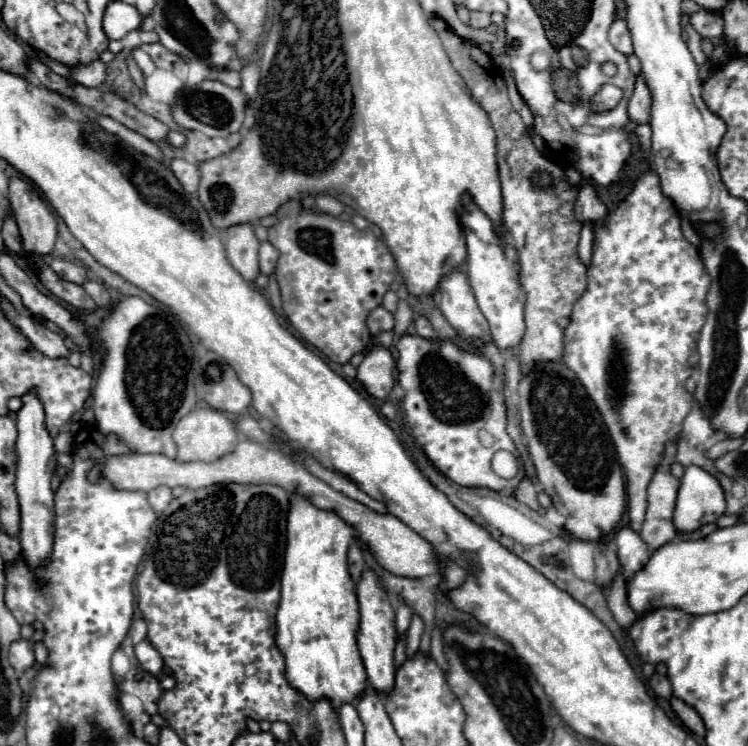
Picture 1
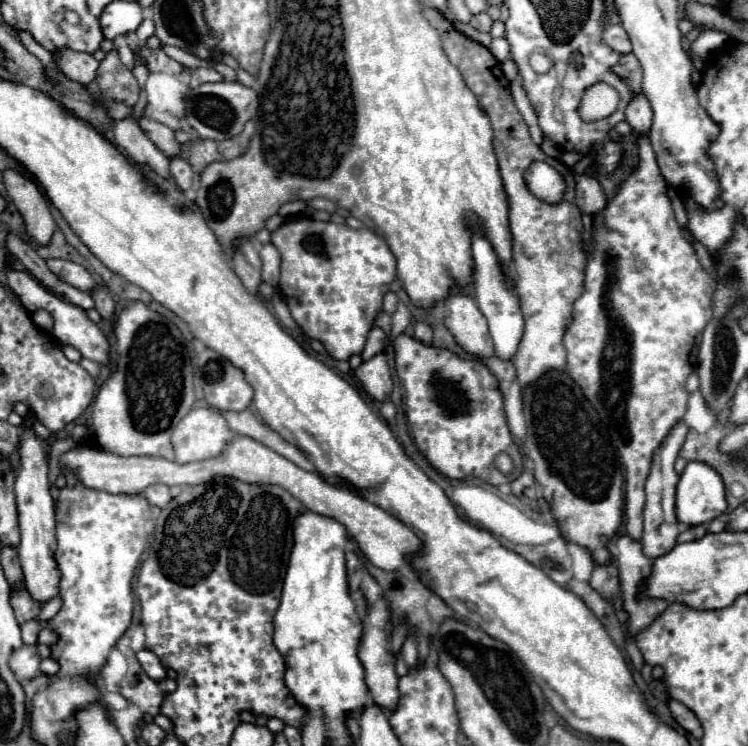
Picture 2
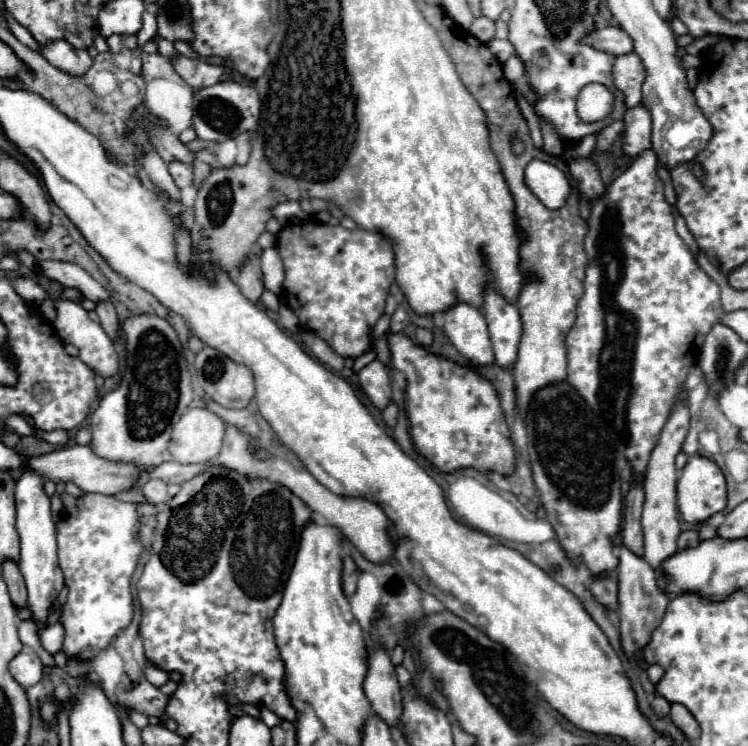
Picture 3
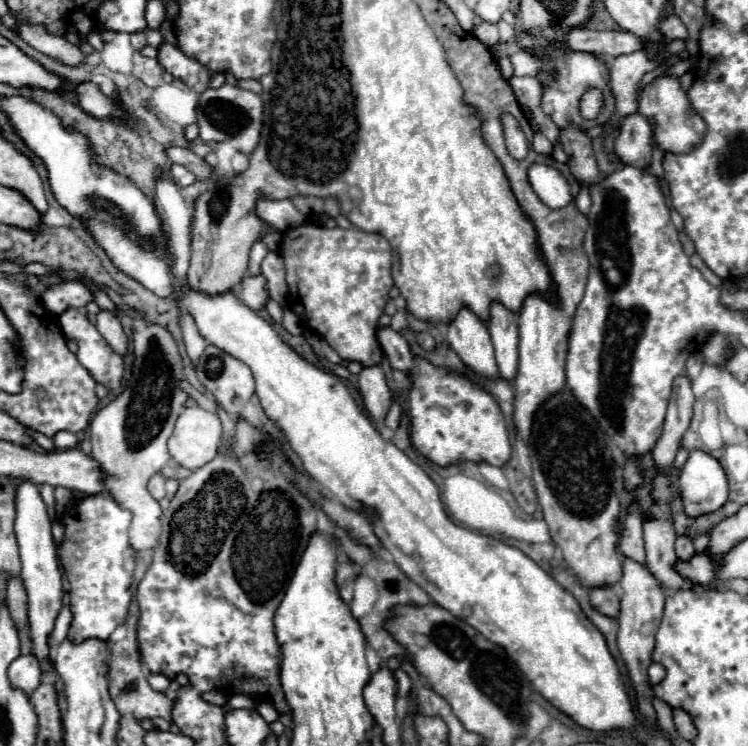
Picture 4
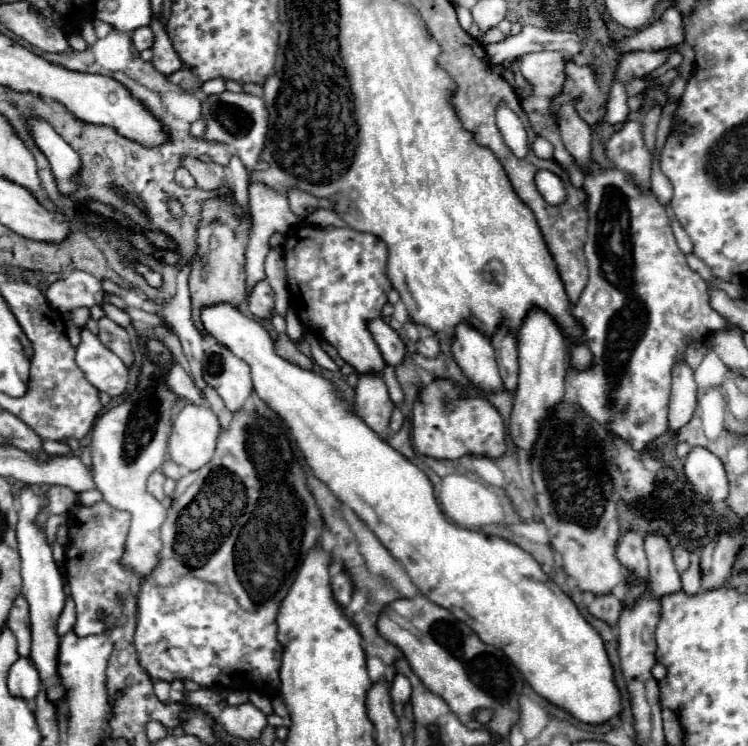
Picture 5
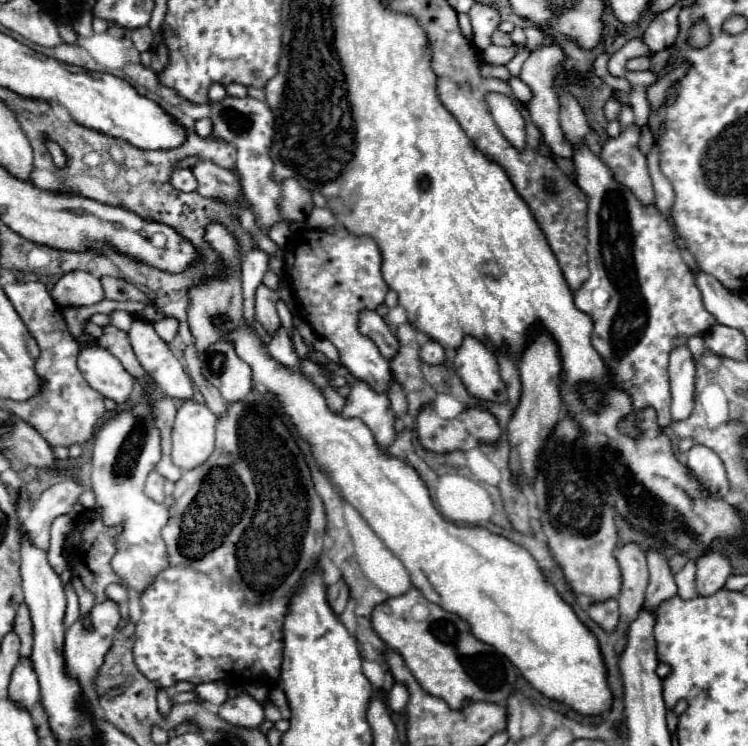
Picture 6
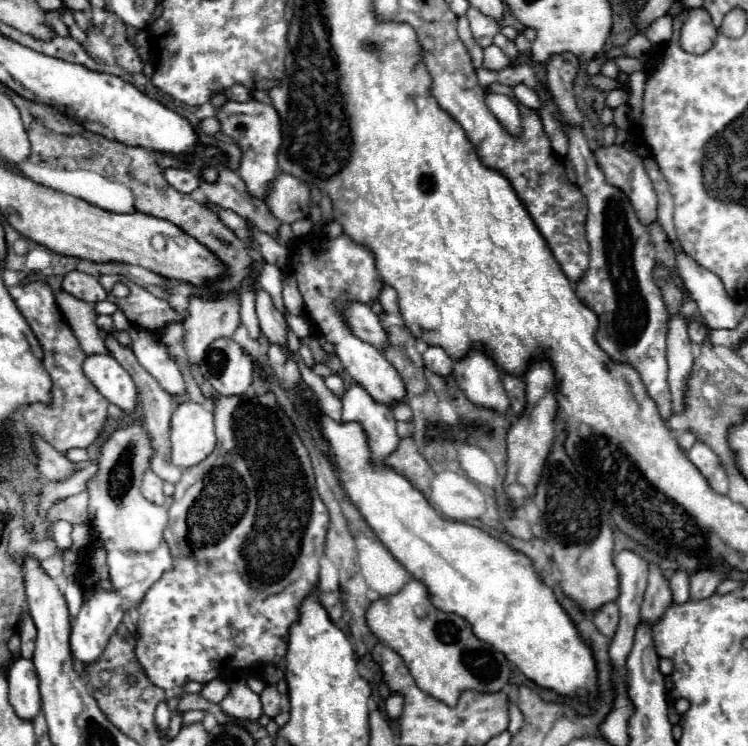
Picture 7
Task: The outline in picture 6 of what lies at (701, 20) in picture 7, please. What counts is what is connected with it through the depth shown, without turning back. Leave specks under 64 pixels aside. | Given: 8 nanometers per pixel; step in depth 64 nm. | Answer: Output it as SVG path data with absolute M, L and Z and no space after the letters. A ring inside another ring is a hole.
M698 22L692 30L690 30L690 44L694 48L700 48L700 46L706 46L710 40L710 32L708 32L708 26L704 22Z

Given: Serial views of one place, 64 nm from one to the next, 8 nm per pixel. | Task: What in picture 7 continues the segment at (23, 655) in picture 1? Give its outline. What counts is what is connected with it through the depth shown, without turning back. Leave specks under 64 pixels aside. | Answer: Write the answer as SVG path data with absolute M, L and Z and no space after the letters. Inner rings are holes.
M16 658L8 672L10 684L10 704L16 714L24 720L32 720L40 710L40 692L38 692L38 676L32 660Z

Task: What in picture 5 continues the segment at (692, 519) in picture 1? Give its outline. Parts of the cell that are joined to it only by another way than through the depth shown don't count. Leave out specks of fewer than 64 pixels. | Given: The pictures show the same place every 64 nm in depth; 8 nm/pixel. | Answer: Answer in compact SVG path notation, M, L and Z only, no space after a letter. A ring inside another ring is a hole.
M696 446L686 456L686 482L692 492L704 502L724 502L728 498L728 478L722 462L706 448Z

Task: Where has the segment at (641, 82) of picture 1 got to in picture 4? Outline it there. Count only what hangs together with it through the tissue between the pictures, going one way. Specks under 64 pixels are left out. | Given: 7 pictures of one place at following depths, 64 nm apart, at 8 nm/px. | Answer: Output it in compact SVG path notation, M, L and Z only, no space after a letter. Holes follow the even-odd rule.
M640 114L622 120L614 150L624 164L646 168L652 158L652 124Z

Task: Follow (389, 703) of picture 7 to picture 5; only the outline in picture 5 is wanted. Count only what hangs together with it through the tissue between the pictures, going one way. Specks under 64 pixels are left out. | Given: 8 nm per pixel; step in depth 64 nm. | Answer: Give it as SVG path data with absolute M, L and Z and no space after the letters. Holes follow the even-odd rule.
M396 674L394 682L392 682L392 688L390 688L390 696L394 702L408 702L410 700L410 692L412 692L412 686L408 682L408 678L404 674Z

